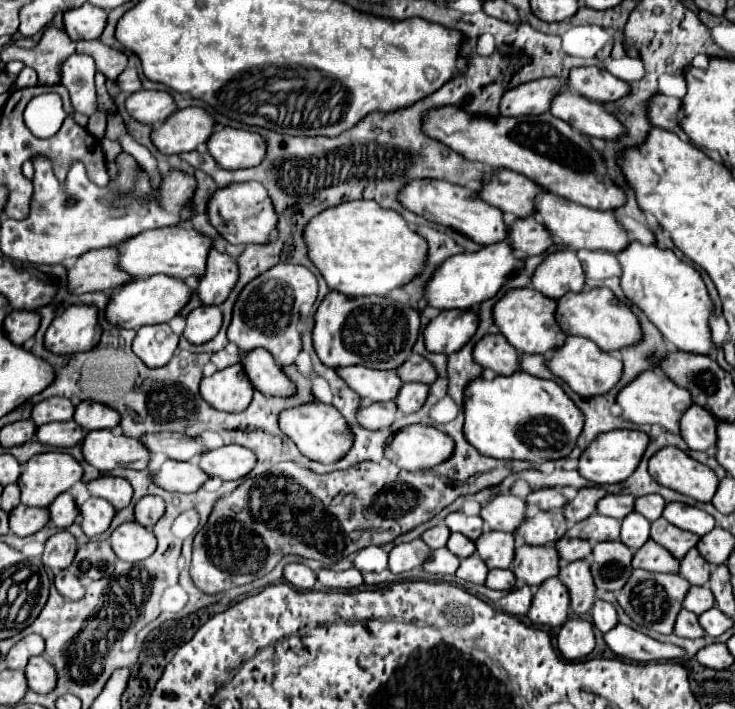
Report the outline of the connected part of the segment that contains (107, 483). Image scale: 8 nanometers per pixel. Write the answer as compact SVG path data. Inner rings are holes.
M99 477L99 481L91 481L87 487L93 497L107 499L117 511L125 509L133 497L131 483L121 477Z

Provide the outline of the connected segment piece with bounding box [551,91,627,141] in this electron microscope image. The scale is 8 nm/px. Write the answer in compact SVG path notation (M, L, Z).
M565 91L559 97L555 97L551 113L589 137L617 141L627 133L621 121L613 113L609 113L603 105L587 101L585 97L579 97L571 91Z

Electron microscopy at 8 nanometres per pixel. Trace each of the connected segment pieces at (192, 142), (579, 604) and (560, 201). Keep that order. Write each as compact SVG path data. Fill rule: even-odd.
M187 107L179 109L163 125L159 125L151 133L151 139L161 153L185 153L207 143L213 127L213 115L199 107Z
M587 559L567 563L561 567L559 579L565 583L571 595L571 611L585 615L595 603L595 583L591 577L591 563Z
M541 193L537 197L537 213L535 215L539 215L539 221L543 221L543 225L547 225L547 229L551 231L551 235L559 243L567 245L573 251L579 251L579 249L597 251L597 249L601 249L601 251L619 253L631 243L631 237L629 237L627 229L615 219L613 213L593 211L589 207L577 205L577 203L567 201L559 195L553 195L553 193Z

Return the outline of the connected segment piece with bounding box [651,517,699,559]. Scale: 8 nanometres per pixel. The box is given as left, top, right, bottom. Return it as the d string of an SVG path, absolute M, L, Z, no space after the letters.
M663 517L659 521L651 523L651 539L659 545L663 545L675 559L683 559L691 547L697 545L699 537L695 533L679 531L675 525L665 521Z

